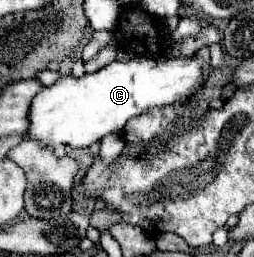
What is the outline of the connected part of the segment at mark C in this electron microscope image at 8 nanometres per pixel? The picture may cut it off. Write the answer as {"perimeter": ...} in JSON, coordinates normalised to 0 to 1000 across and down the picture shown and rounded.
{"perimeter":[[[535,218],[504,241],[449,233],[425,257],[394,265],[386,280],[331,288],[315,304],[291,304],[276,288],[236,288],[236,304],[205,327],[165,342],[118,405],[110,436],[110,514],[102,537],[134,537],[157,553],[165,576],[220,576],[236,560],[291,568],[291,576],[339,576],[362,553],[394,553],[409,529],[472,514],[480,490],[575,436],[598,428],[606,412],[669,412],[693,397],[717,397],[748,381],[772,350],[764,335],[795,335],[795,257],[803,241],[780,226],[583,226],[583,218]]]}

